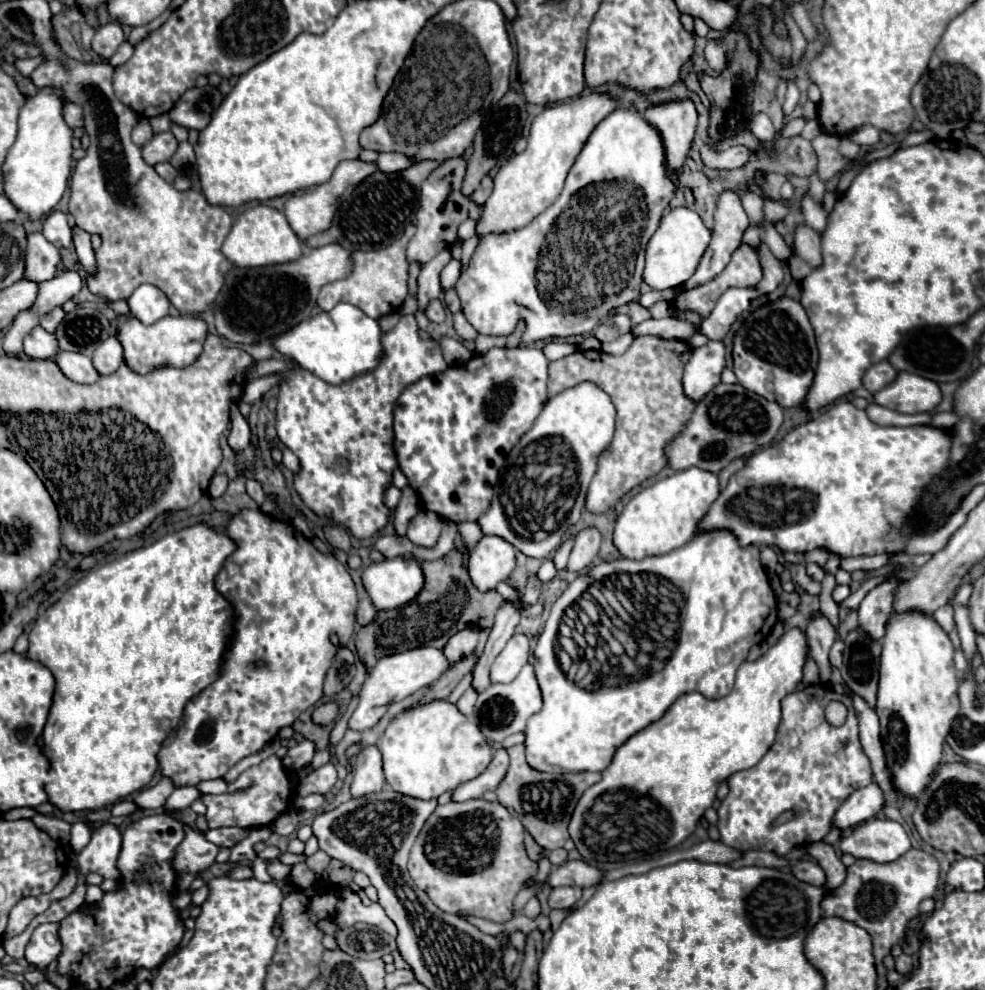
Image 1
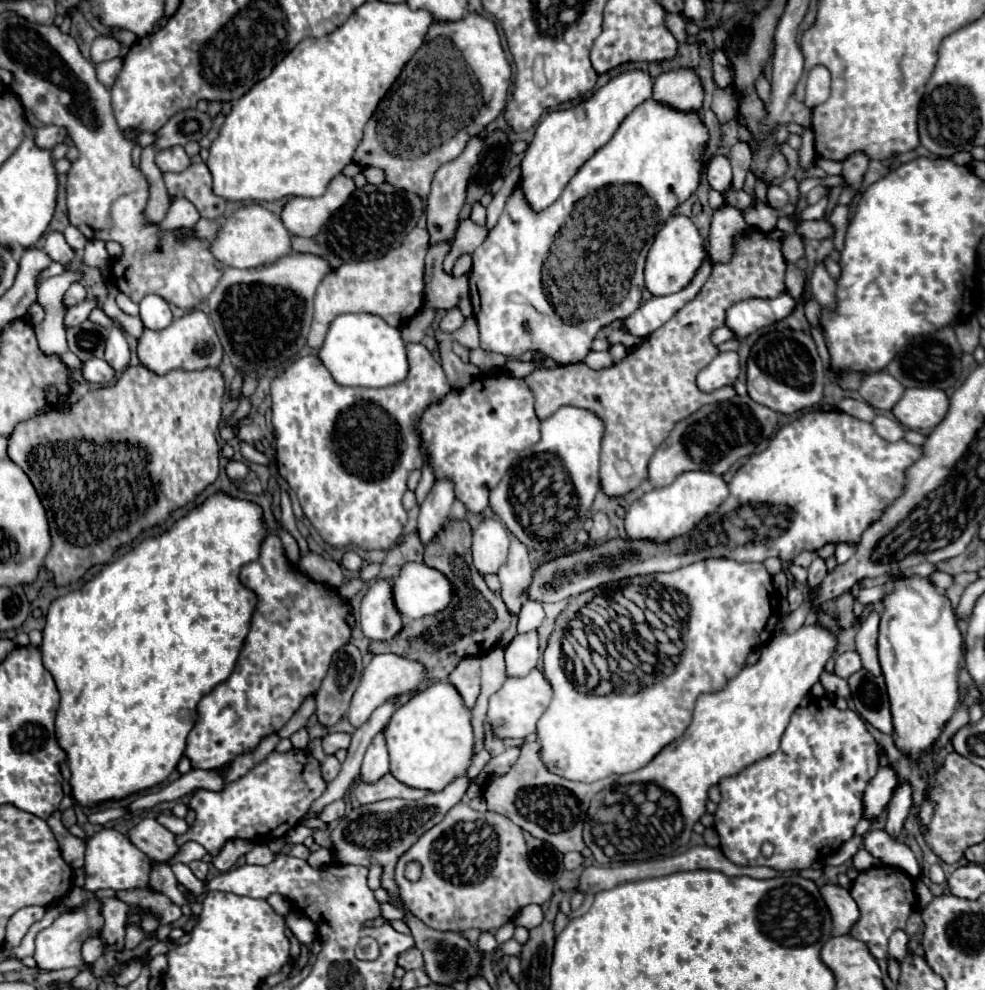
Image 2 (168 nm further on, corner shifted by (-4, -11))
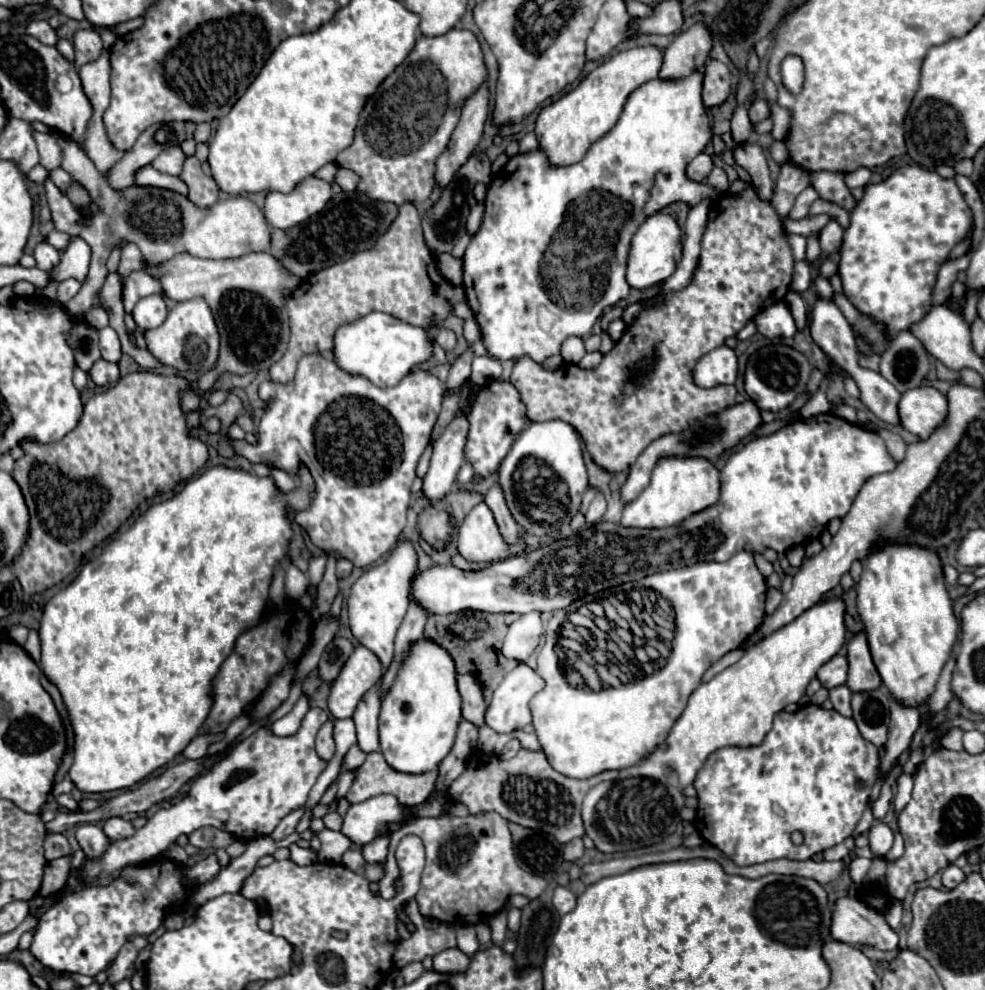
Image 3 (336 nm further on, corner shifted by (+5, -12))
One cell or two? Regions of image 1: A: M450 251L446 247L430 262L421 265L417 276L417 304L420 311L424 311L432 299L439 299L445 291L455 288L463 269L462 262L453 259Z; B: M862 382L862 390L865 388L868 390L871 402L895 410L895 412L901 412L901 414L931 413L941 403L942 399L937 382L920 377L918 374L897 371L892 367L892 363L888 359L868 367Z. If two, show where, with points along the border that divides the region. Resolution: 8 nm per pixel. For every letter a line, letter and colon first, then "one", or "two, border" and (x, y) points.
A: two, border (452, 258), (443, 267), (438, 276), (439, 285), (444, 291)
B: two, border (898, 371), (888, 385), (885, 385), (871, 396)

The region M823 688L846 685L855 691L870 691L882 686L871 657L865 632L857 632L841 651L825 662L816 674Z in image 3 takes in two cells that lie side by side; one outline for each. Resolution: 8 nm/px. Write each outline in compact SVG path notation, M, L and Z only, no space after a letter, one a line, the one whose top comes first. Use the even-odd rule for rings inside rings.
M864 631L857 632L845 643L844 652L848 659L846 686L852 692L870 691L882 686Z
M841 651L825 662L816 674L823 688L834 688L835 686L846 685L848 678L848 659L845 652Z

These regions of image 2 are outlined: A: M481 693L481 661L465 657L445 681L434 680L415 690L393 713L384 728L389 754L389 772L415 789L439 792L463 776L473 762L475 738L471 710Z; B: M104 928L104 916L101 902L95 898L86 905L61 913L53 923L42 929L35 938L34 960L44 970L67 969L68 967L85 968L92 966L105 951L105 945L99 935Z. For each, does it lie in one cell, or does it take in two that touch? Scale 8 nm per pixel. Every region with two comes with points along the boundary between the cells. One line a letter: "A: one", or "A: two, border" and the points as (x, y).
A: two, border (446, 680), (456, 689), (470, 710)
B: two, border (98, 936), (91, 936), (82, 944), (80, 952), (87, 965)

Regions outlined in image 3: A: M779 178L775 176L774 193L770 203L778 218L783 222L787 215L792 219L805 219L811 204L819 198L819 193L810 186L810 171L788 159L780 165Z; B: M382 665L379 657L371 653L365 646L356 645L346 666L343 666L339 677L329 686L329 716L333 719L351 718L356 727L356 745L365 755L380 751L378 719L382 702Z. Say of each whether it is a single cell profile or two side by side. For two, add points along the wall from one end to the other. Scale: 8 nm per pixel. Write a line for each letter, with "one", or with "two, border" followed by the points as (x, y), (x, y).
A: two, border (809, 186), (795, 198), (788, 215)
B: two, border (379, 683), (358, 702), (352, 718)

